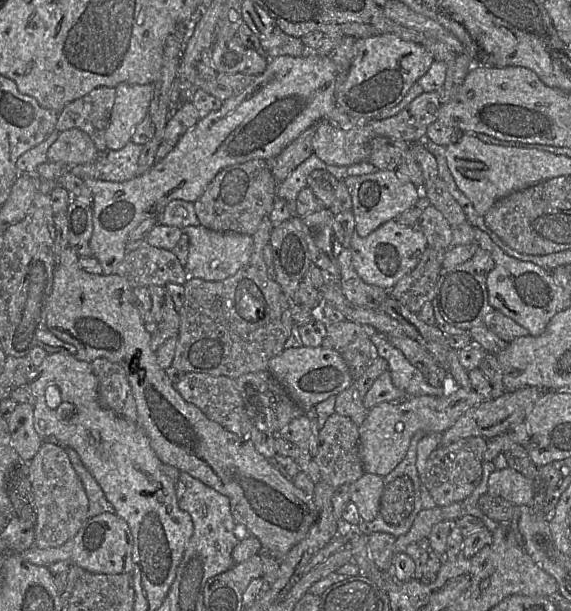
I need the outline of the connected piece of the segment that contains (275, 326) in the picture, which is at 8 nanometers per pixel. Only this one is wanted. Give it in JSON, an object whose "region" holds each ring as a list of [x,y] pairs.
{"region":[[[269,216],[263,218],[253,235],[254,245],[248,263],[222,281],[188,277],[184,286],[184,302],[179,309],[180,327],[172,366],[185,373],[198,372],[235,379],[243,374],[267,370],[269,360],[284,350],[294,326],[292,302],[275,279],[269,277],[263,251],[269,243],[273,225]]]}

